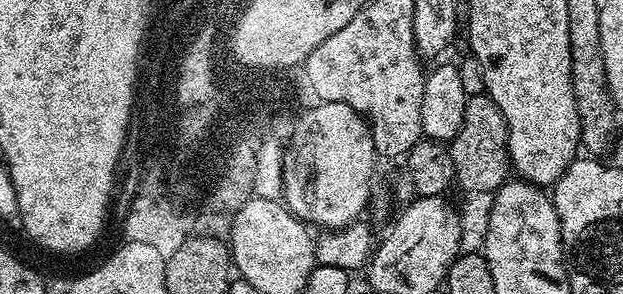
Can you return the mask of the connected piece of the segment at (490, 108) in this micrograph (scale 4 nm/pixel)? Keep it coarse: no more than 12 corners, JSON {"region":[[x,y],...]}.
{"region":[[467,98],[449,140],[457,186],[495,192],[512,171],[504,113]]}

